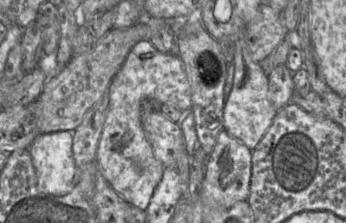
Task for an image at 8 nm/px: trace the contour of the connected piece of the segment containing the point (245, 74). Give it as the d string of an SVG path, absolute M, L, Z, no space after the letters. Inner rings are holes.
M247 29L235 42L235 76L233 88L224 105L224 130L232 137L254 150L265 132L271 126L278 111L269 99L269 78L250 55L247 42Z

